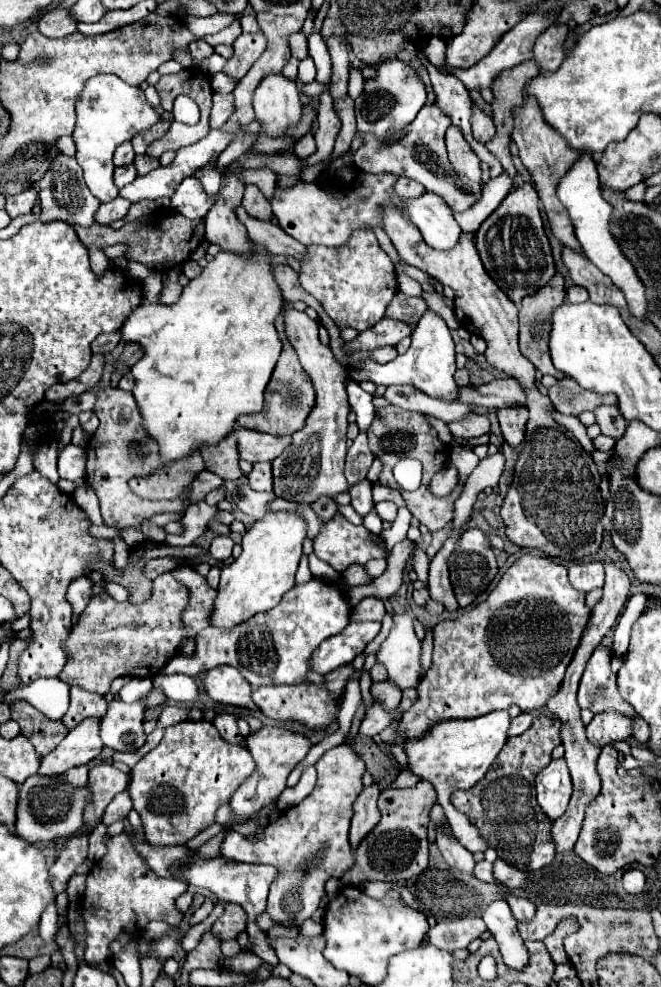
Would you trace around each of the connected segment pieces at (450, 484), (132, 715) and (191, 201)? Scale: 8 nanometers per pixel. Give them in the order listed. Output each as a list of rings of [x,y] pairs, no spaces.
[[[449,460],[445,463],[445,467],[431,479],[431,491],[435,497],[449,497],[458,484],[458,470]]]
[[[115,697],[101,723],[101,739],[115,751],[133,751],[145,745],[143,731],[145,707],[143,703],[123,703]]]
[[[187,177],[171,197],[171,207],[179,207],[177,211],[187,219],[203,219],[213,203],[215,195],[207,197],[203,185],[195,177]]]

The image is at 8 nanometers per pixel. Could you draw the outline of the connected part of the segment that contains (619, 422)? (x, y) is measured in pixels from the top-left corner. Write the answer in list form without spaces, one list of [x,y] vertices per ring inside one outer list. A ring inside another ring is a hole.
[[[603,405],[603,407],[597,407],[593,411],[595,419],[597,419],[597,425],[601,427],[601,433],[609,435],[613,439],[621,437],[625,427],[627,427],[627,421],[623,419],[621,411],[617,411],[617,409],[619,409],[617,405]]]

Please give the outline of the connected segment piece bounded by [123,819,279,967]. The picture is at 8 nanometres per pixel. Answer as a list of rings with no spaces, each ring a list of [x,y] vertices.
[[[125,819],[125,829],[123,833],[129,835],[131,843],[133,843],[133,849],[143,857],[143,861],[153,869],[157,871],[159,877],[173,877],[173,879],[179,879],[187,885],[195,885],[195,887],[203,887],[203,889],[209,889],[211,893],[217,895],[219,901],[225,901],[225,903],[237,903],[245,909],[247,913],[247,935],[249,935],[249,943],[253,945],[253,953],[257,957],[261,957],[265,963],[269,963],[271,967],[275,967],[279,963],[275,951],[269,947],[269,941],[267,941],[267,935],[255,925],[255,915],[263,913],[265,911],[265,903],[267,903],[267,893],[269,893],[269,887],[271,883],[277,879],[277,867],[273,865],[253,865],[253,863],[239,863],[239,861],[231,861],[231,859],[225,859],[225,857],[215,857],[215,859],[203,859],[199,857],[193,849],[189,847],[181,847],[181,845],[151,845],[147,841],[139,841],[131,823]]]

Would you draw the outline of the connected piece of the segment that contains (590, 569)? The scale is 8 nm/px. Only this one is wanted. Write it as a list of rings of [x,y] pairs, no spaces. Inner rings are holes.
[[[589,561],[589,563],[573,563],[569,567],[569,581],[575,589],[587,593],[595,587],[603,587],[603,563]]]

